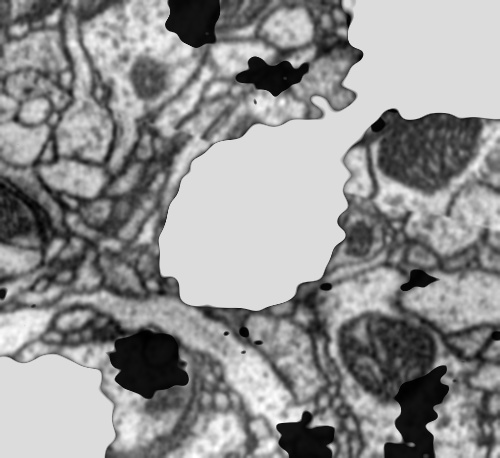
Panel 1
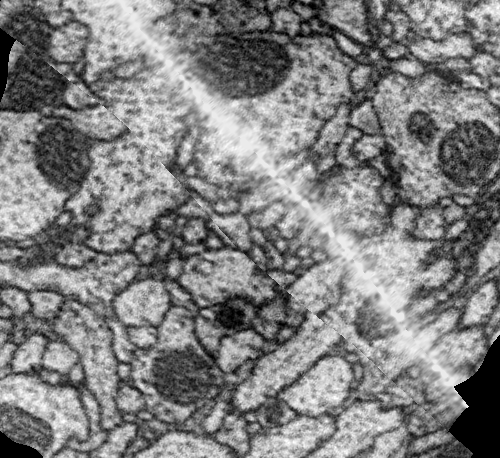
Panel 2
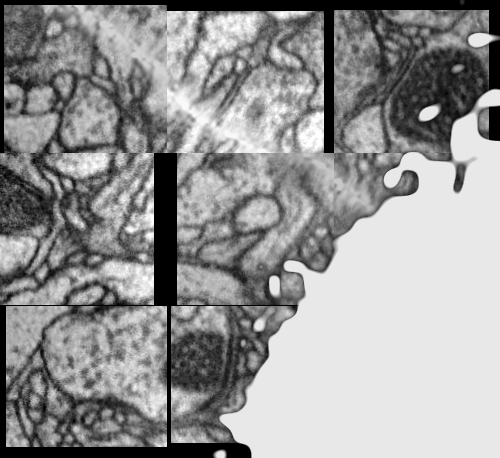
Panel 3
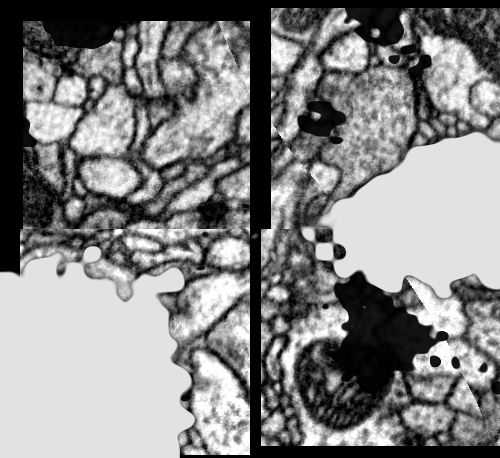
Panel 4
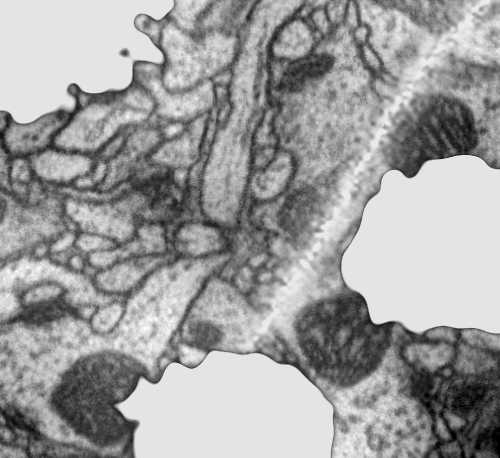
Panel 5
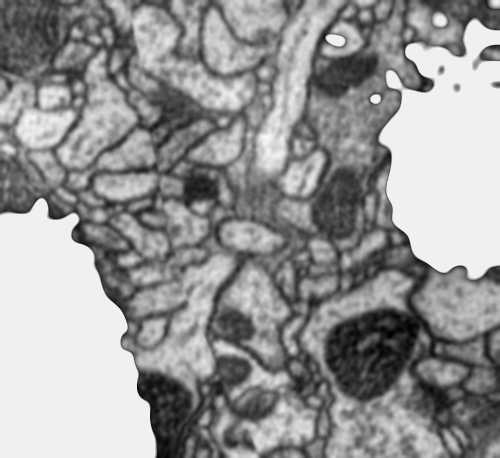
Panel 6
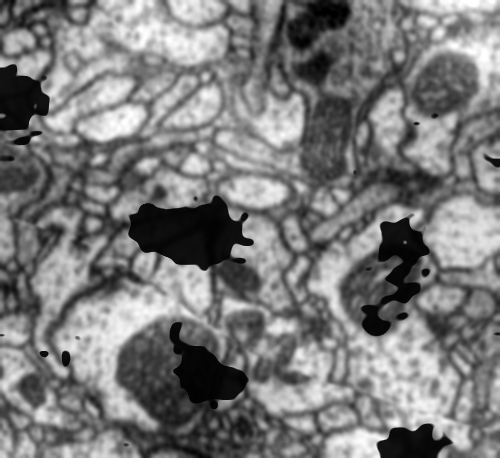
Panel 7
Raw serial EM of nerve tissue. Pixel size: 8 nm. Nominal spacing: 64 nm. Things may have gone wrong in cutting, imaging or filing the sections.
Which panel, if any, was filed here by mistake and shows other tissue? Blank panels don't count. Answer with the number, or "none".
2

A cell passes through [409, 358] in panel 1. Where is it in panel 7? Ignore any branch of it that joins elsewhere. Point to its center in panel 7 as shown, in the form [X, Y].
[399, 376]

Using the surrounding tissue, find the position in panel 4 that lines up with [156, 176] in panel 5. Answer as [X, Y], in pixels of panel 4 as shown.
[213, 209]

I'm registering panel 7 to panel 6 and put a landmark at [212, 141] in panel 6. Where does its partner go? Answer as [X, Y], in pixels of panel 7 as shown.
[194, 100]

